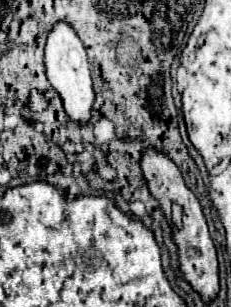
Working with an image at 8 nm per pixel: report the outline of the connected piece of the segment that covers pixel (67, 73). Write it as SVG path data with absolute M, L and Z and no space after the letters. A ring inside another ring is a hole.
M57 21L55 27L51 29L47 37L47 47L45 47L45 67L47 67L47 79L55 87L55 91L63 99L63 107L67 115L79 123L89 121L91 117L91 105L95 101L93 85L91 85L91 71L89 71L89 61L85 47L81 39L77 37L75 29L67 21Z

